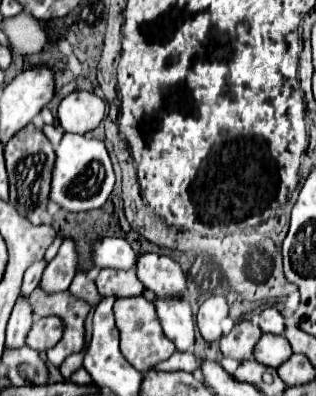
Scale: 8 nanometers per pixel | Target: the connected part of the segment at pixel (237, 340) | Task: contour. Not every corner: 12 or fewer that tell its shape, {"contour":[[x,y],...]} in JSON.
{"contour":[[252,321],[234,325],[220,339],[224,357],[252,357],[262,331]]}

